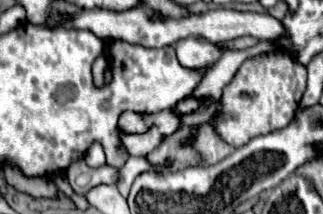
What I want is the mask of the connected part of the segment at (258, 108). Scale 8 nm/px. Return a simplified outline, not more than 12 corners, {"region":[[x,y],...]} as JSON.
{"region":[[284,53],[246,59],[214,119],[242,147],[286,127],[306,67]]}

